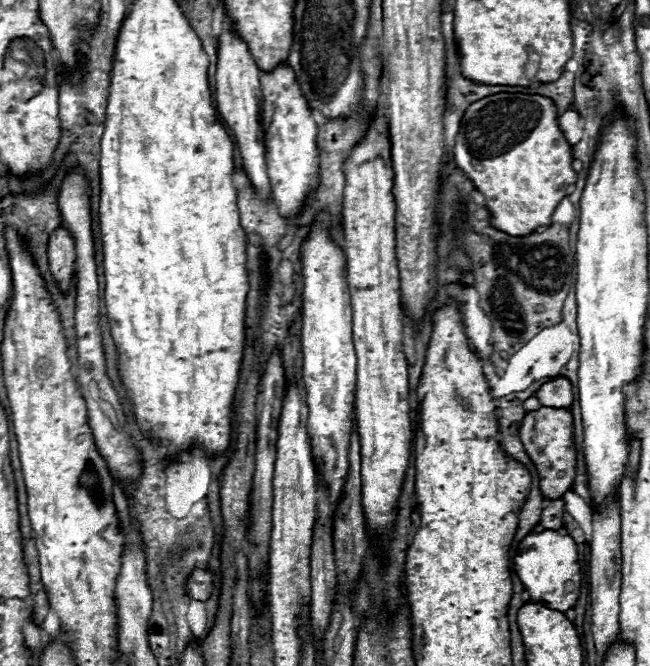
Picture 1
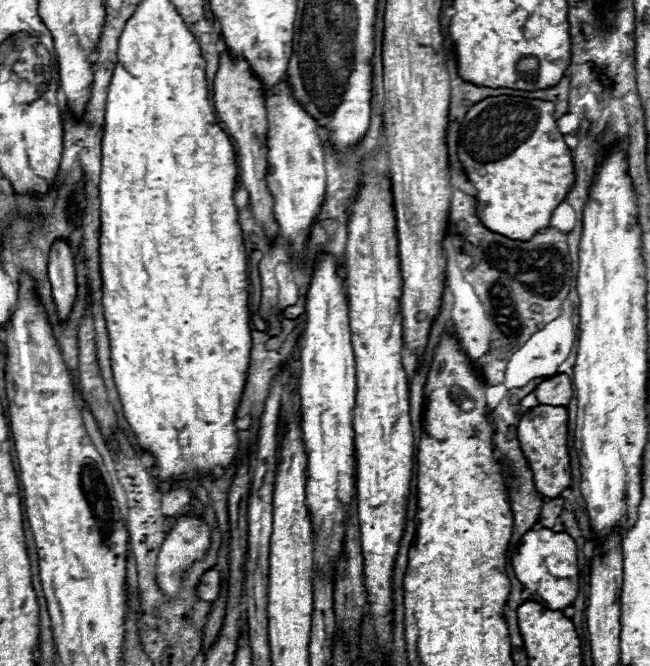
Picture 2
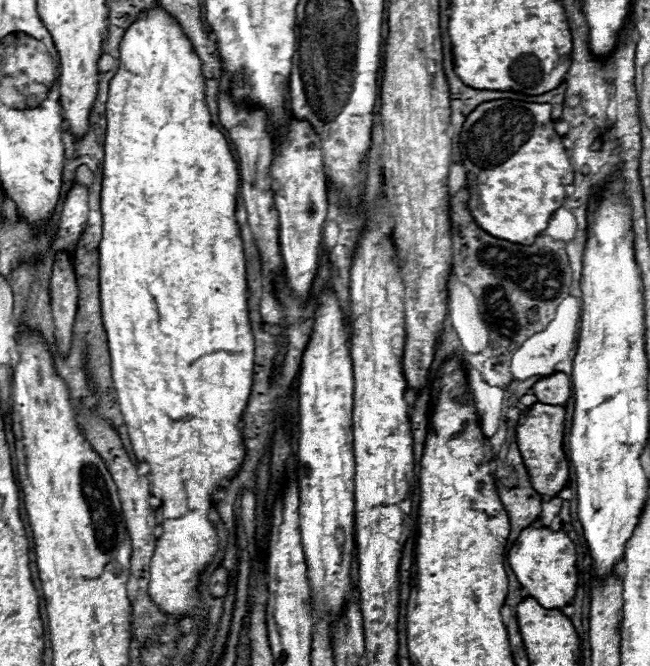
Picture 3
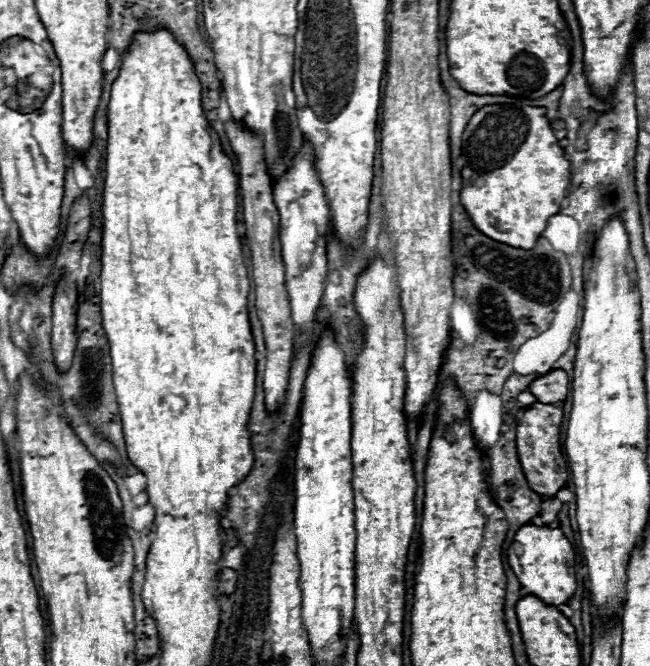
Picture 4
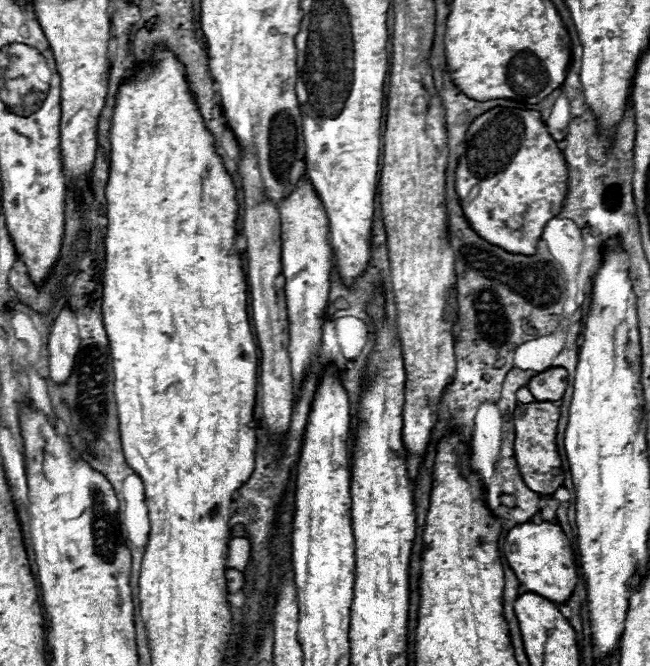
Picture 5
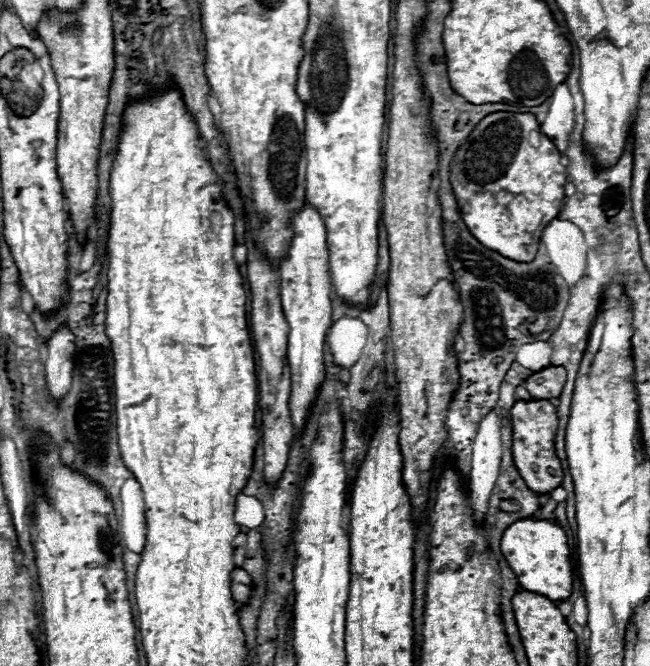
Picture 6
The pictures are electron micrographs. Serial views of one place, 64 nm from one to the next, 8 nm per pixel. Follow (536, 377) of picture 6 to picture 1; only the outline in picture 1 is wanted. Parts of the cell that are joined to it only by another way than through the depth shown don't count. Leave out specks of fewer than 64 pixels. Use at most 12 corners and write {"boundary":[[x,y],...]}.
{"boundary":[[558,376],[534,394],[542,406],[570,408],[572,382]]}

